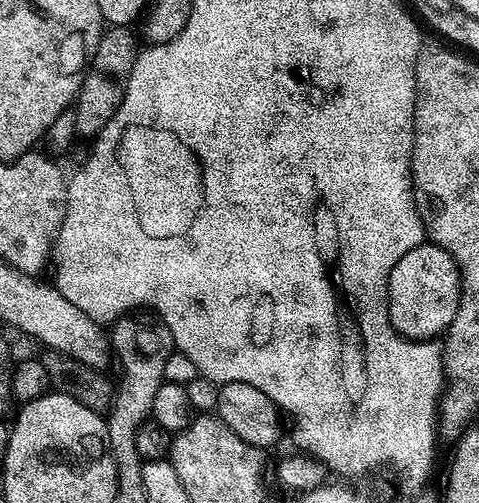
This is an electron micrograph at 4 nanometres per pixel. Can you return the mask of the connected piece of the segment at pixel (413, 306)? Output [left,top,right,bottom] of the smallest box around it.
[390,241,462,341]

